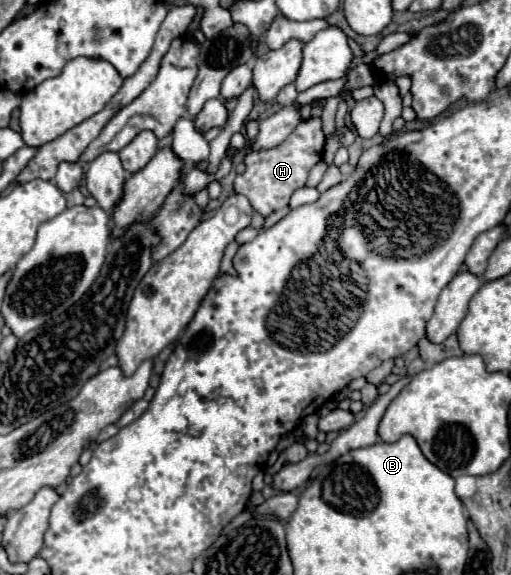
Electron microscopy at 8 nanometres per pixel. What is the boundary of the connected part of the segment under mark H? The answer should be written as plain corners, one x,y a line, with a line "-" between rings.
309,118
303,120
293,134
279,146
271,150
249,150
245,152
245,166
247,170
235,178
235,192
249,198
253,210
257,210
261,216
267,216
283,206
287,206
291,194
305,186
309,178
309,170
321,160
323,154
323,142
325,136
321,132
321,120

